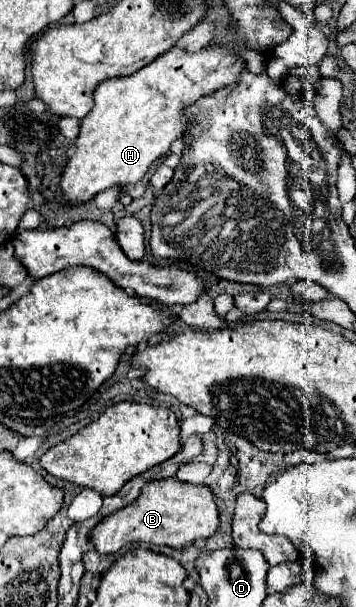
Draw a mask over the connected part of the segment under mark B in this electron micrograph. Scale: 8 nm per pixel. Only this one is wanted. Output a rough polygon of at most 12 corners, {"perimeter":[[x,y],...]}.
{"perimeter":[[176,478],[90,532],[100,554],[132,542],[192,546],[218,530],[208,486]]}

